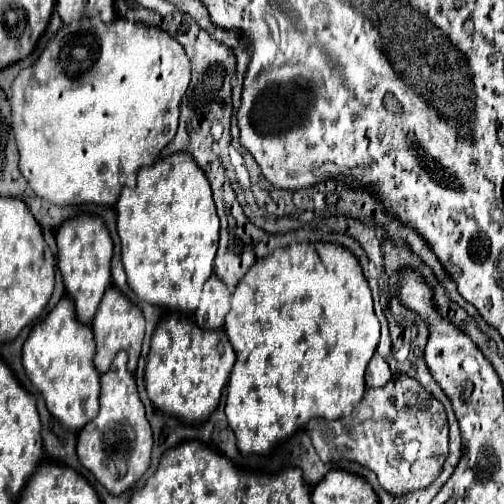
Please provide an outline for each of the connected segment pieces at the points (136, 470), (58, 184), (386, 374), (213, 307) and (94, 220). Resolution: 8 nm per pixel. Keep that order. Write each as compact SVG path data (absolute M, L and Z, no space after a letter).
M119 353L107 373L101 375L101 407L99 415L85 425L77 435L79 461L97 477L97 481L113 495L121 495L149 469L153 447L151 425L145 417L145 407L139 399L135 377L127 371L127 357Z
M81 19L81 21L75 21L75 23L71 23L71 25L63 25L61 29L59 29L59 33L47 43L47 47L43 49L43 53L39 55L39 59L31 65L31 67L27 67L27 69L23 69L23 71L19 71L19 75L17 75L17 79L15 79L15 83L13 83L13 133L15 133L15 141L17 141L17 147L19 147L19 153L21 153L21 161L19 161L19 169L21 169L21 173L25 175L25 179L27 179L27 183L29 183L29 187L39 195L39 197L43 197L43 199L47 199L47 201L51 201L51 203L55 203L55 205L81 205L81 203L93 203L93 205L115 205L117 203L117 197L119 197L119 193L121 193L121 187L131 187L131 185L135 185L135 177L137 177L137 173L141 171L141 169L145 169L145 167L151 167L153 163L157 163L159 159L165 159L165 157L161 157L161 149L175 137L175 133L177 133L177 119L179 119L179 103L181 103L181 97L183 97L183 93L187 91L187 85L189 85L189 77L191 77L191 63L189 63L189 59L187 59L187 55L185 55L185 51L183 51L183 47L169 35L169 33L165 33L165 31L161 31L159 27L147 27L147 25L141 25L141 23L133 23L133 21L127 21L127 19L115 19L113 23L103 23L101 19Z
M375 353L369 367L367 367L367 373L365 373L367 387L373 387L373 389L383 387L383 385L387 385L391 381L391 377L393 377L393 373L391 373L387 361Z
M211 275L203 285L201 301L195 311L197 325L203 329L221 329L225 315L229 313L229 297L229 287L217 275Z
M79 215L67 219L57 231L57 267L63 275L67 295L73 299L77 307L77 321L91 325L99 301L105 289L111 285L111 255L113 255L113 241L101 217L93 215Z

